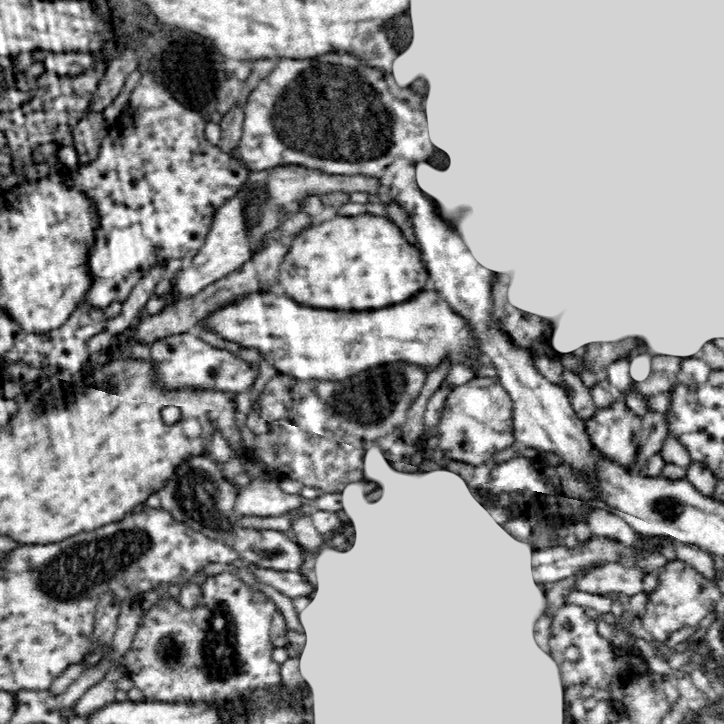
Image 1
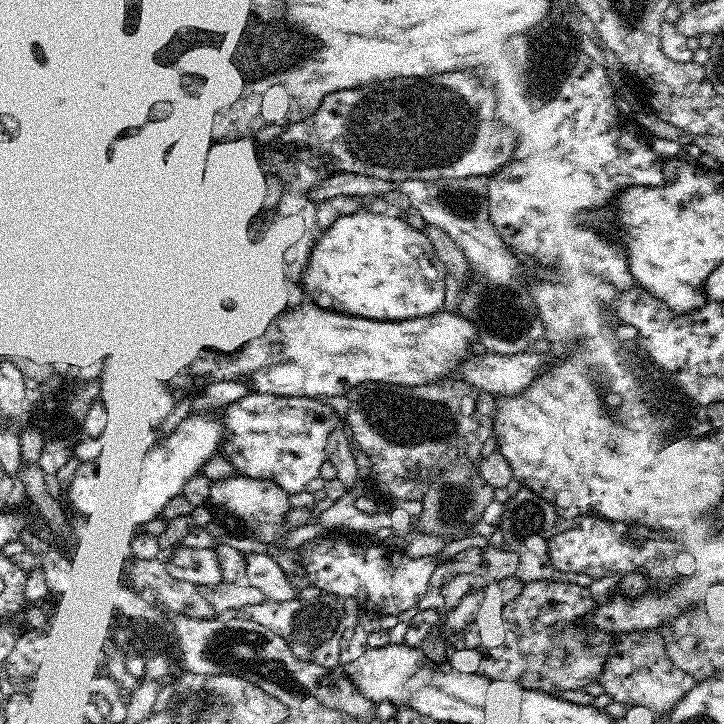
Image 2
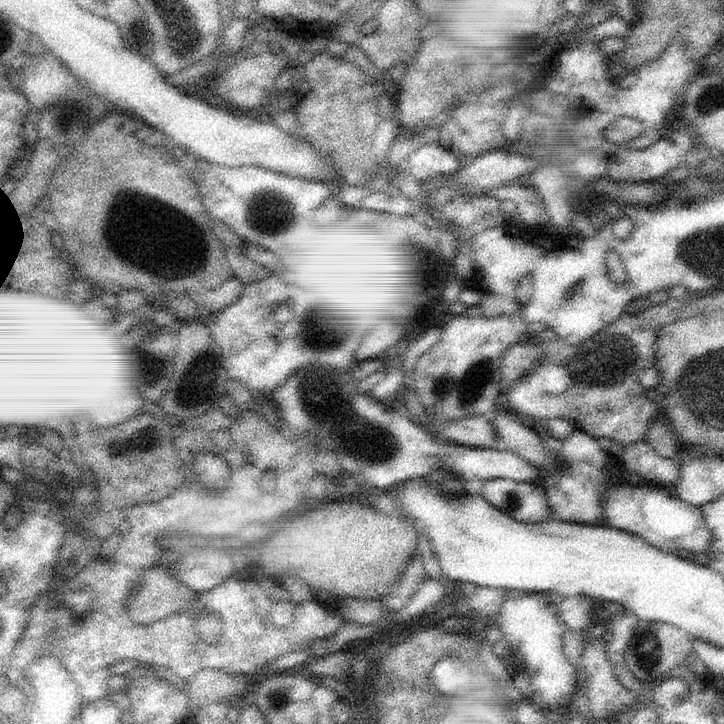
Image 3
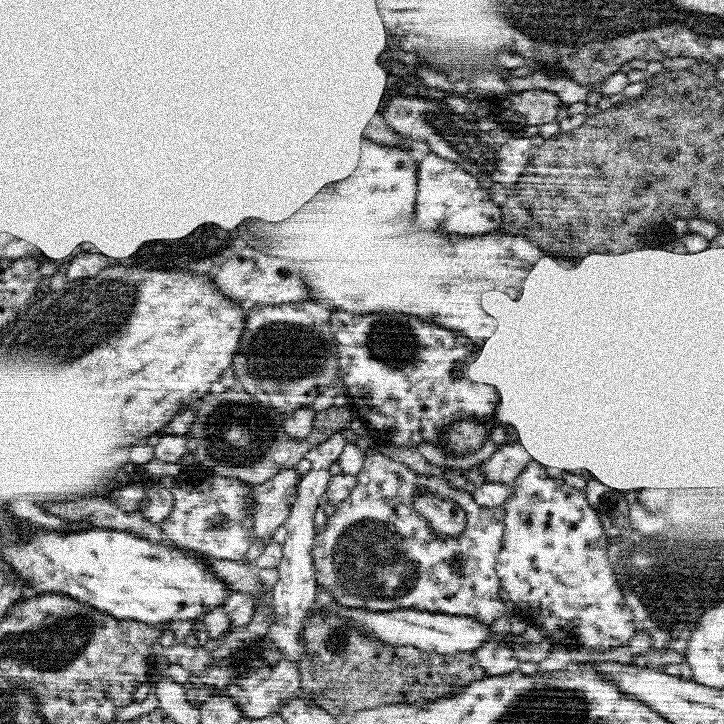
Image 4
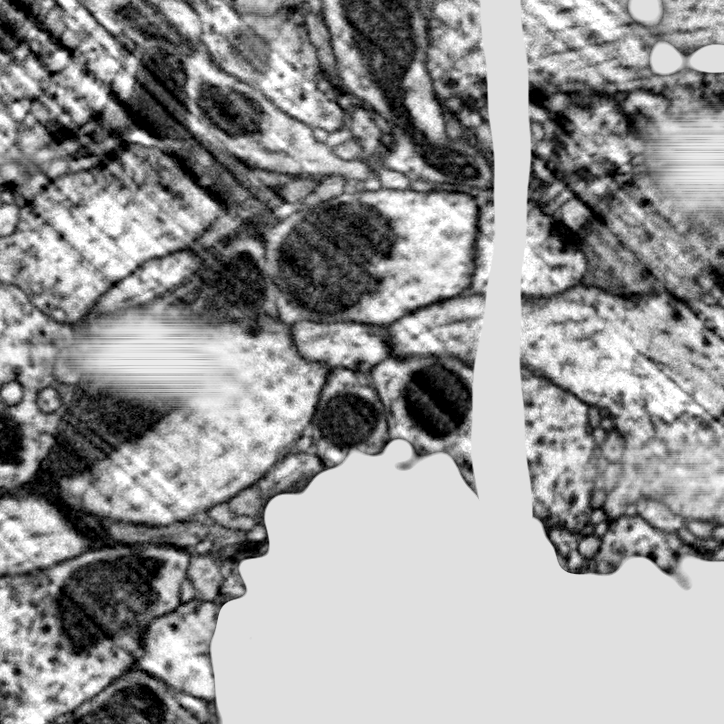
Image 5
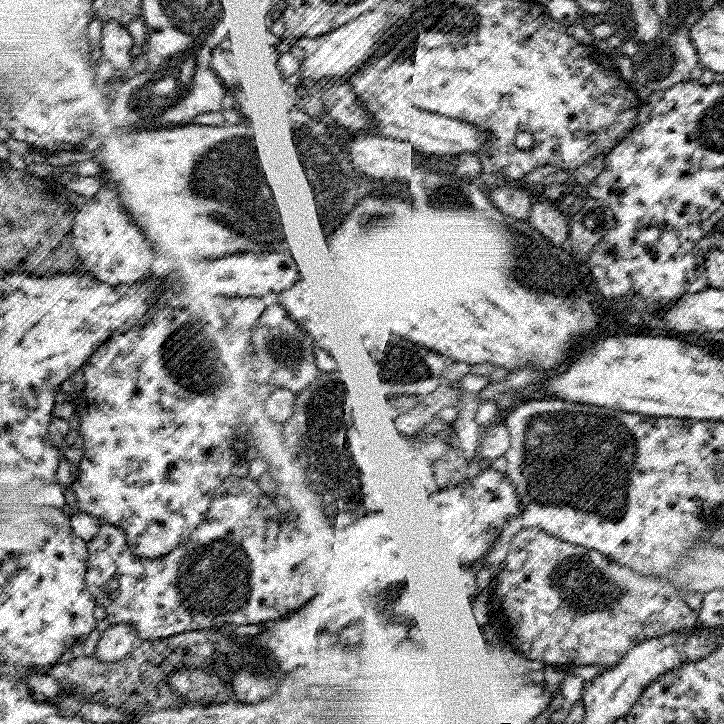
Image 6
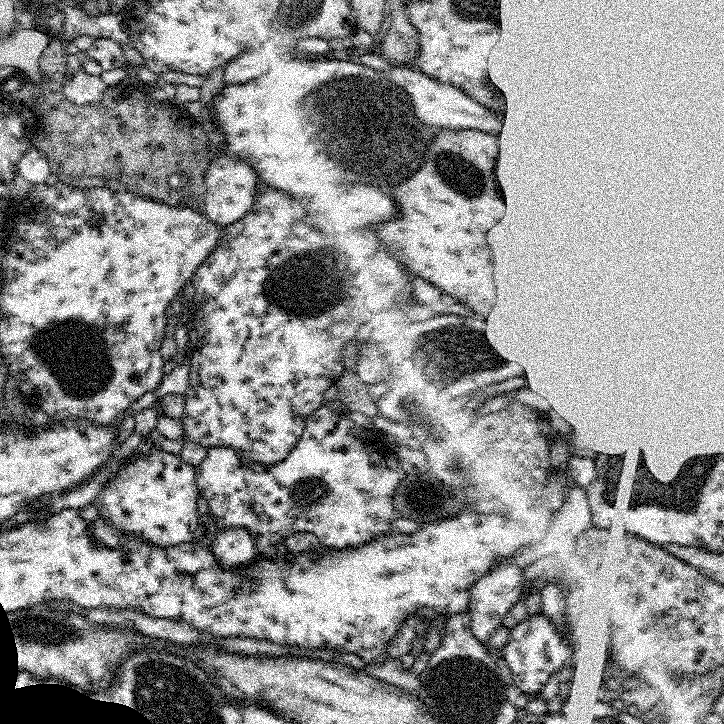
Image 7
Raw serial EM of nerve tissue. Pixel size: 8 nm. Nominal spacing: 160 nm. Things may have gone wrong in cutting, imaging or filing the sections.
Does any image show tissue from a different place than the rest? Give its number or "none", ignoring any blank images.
3

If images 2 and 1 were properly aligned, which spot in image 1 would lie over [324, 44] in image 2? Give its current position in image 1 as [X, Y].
[406, 32]

